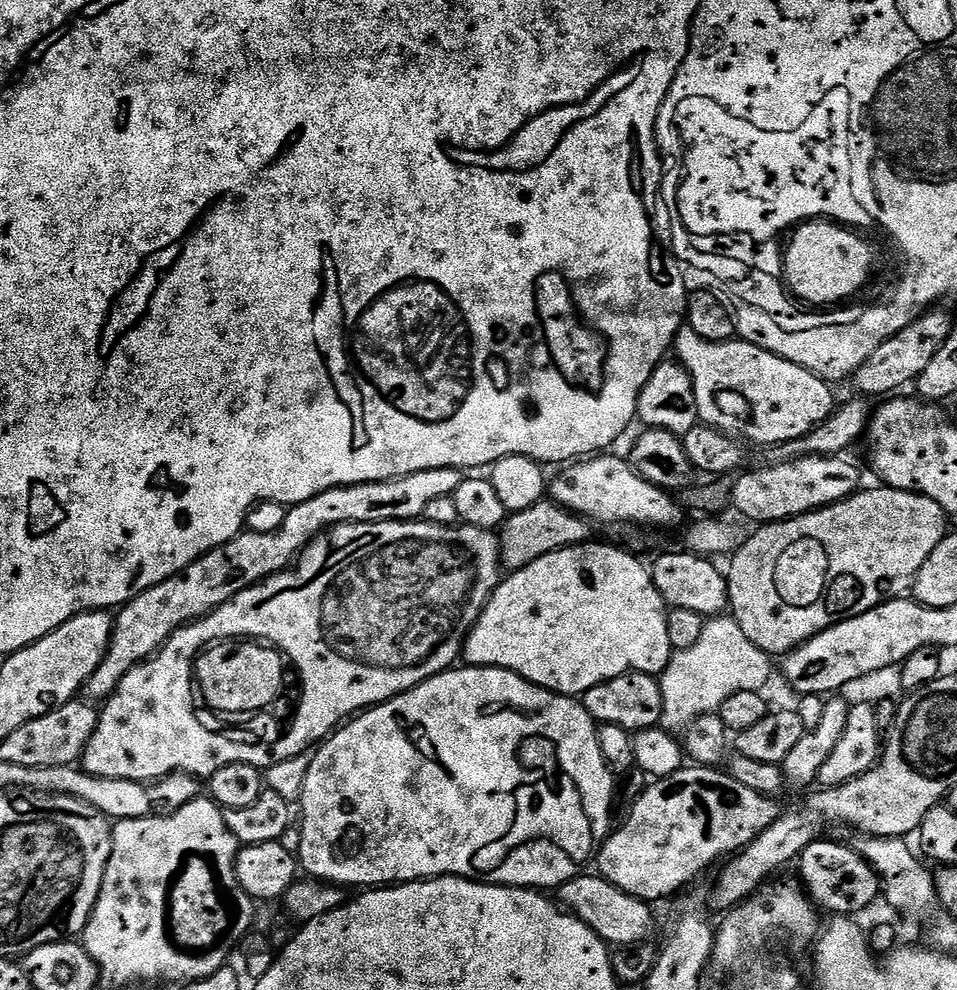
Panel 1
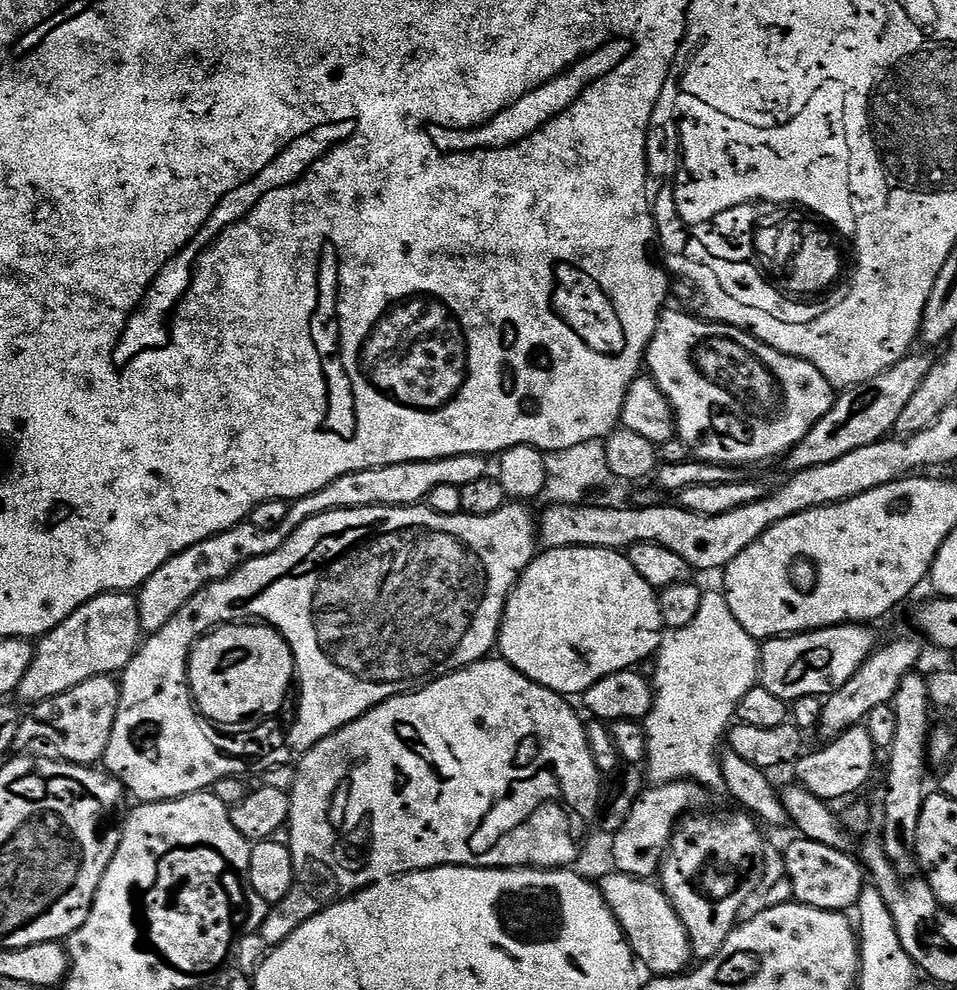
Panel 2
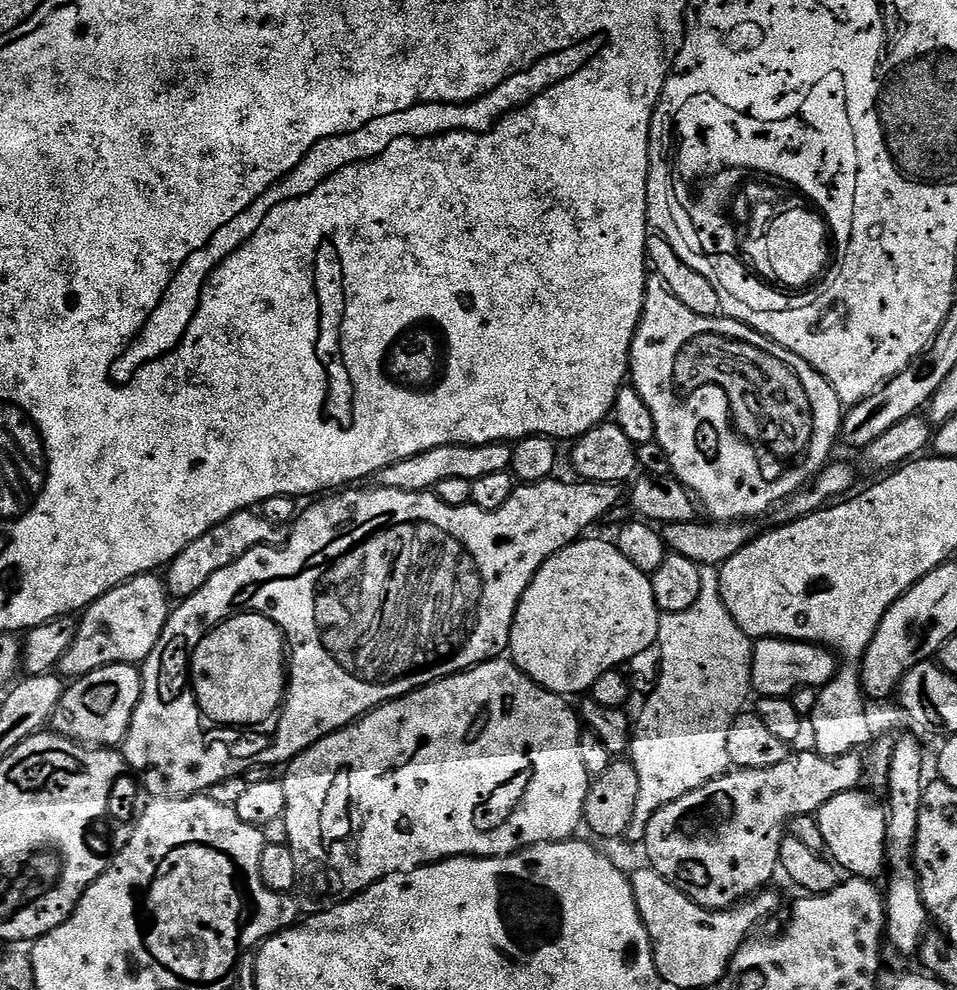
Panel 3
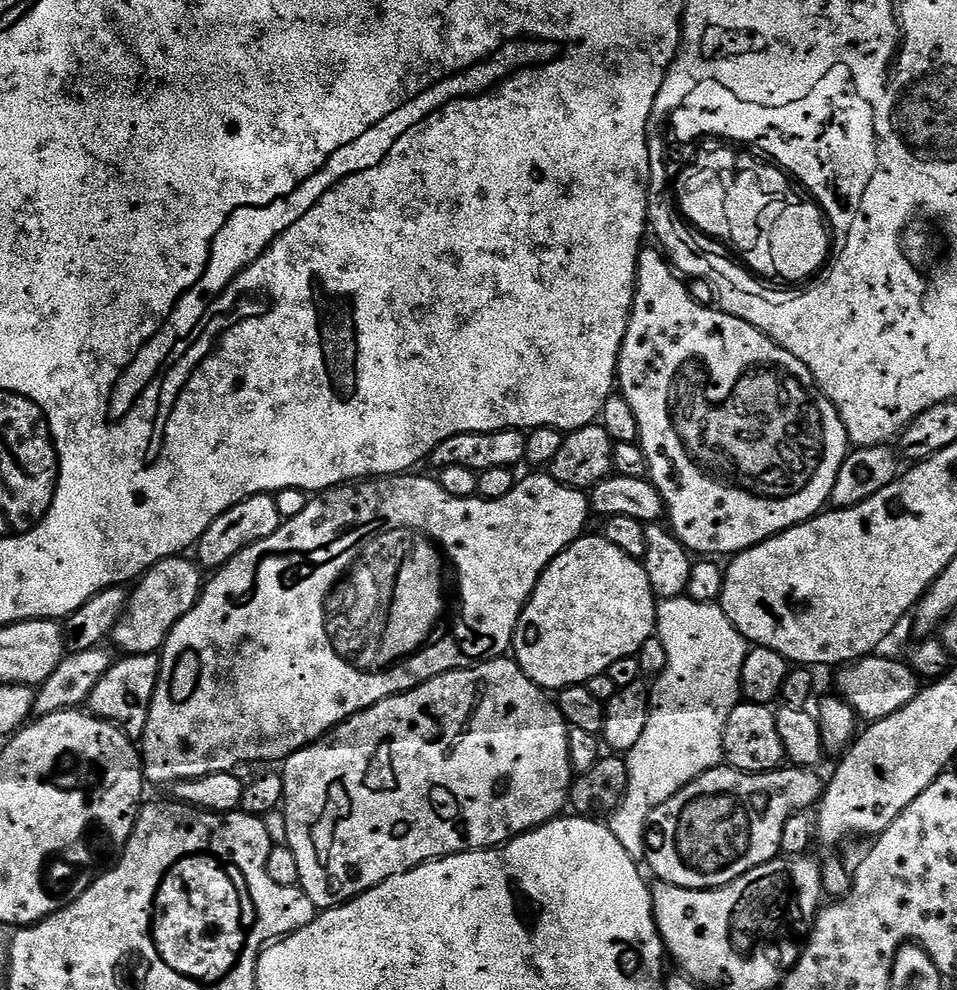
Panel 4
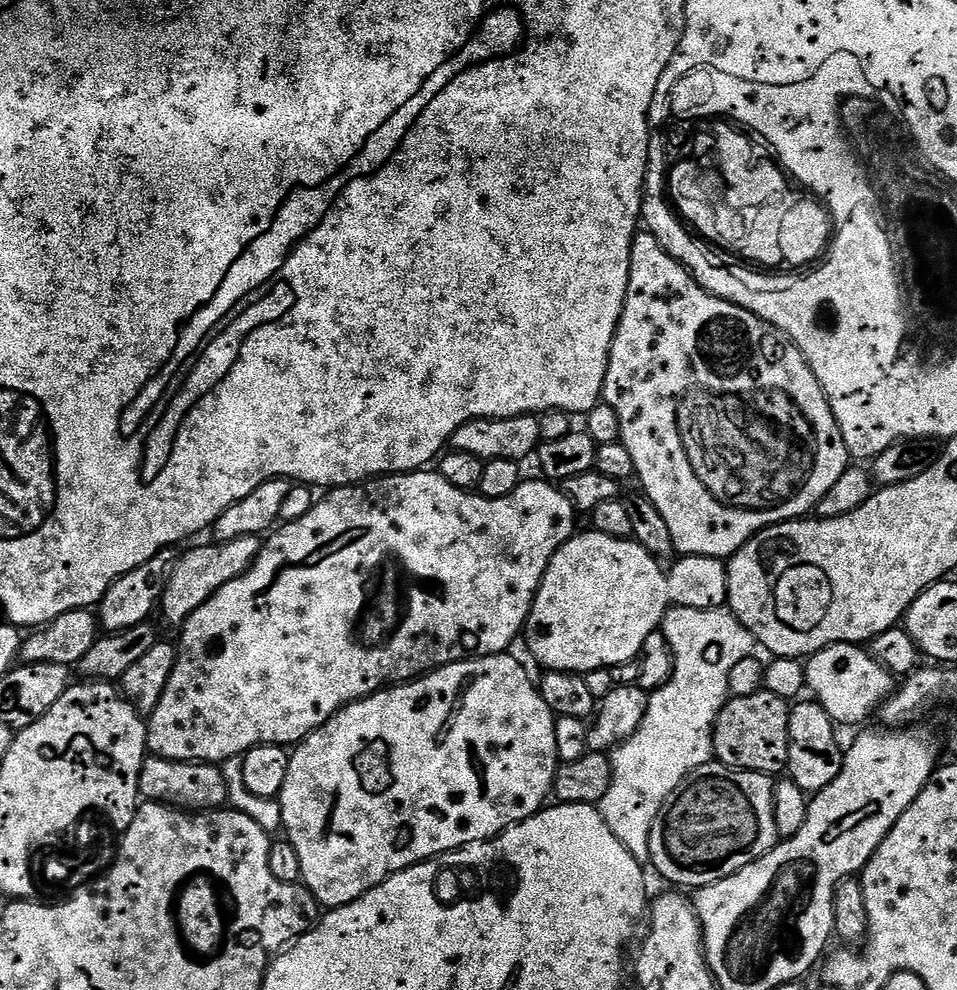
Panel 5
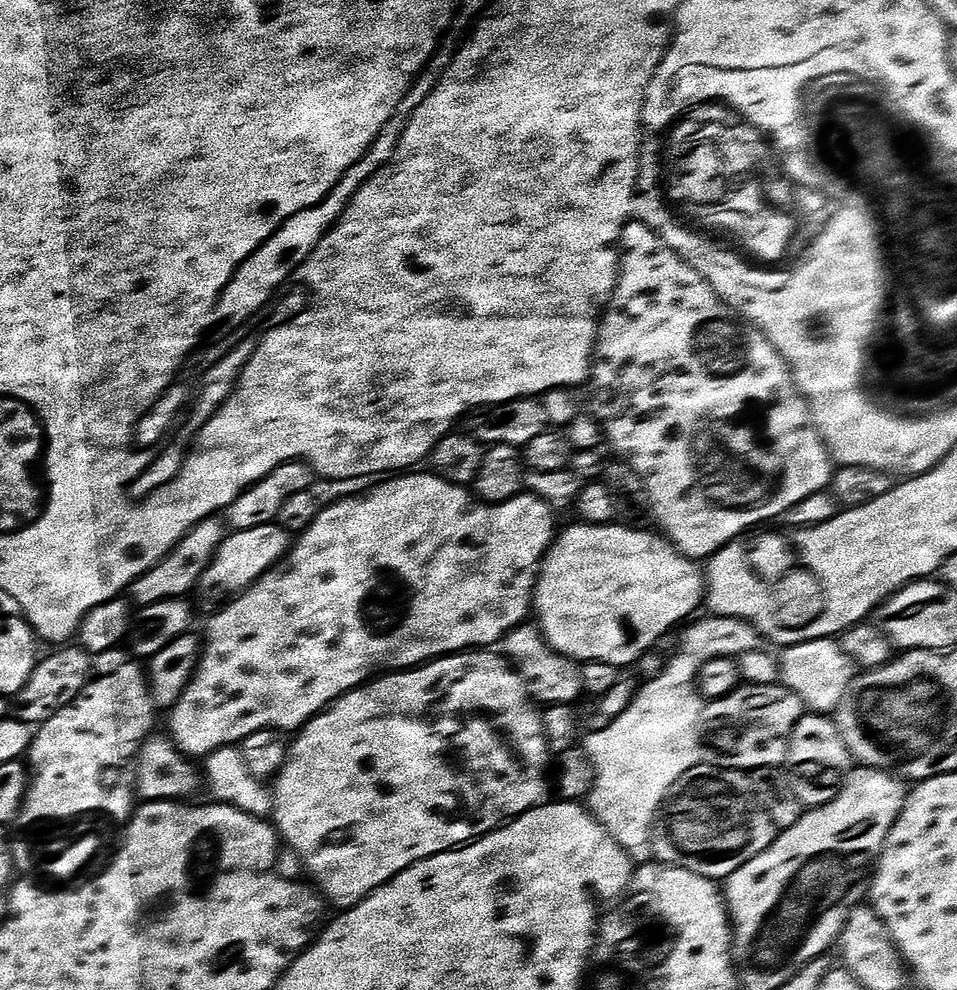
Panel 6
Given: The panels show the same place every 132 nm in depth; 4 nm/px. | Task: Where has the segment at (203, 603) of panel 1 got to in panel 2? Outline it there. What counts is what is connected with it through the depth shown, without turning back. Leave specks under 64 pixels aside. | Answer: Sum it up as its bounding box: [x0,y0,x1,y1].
[139,456,490,634]

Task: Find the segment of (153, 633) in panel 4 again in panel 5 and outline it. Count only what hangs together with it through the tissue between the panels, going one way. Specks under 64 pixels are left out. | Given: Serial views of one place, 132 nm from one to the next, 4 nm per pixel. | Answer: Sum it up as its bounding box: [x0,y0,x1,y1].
[158,536,262,626]

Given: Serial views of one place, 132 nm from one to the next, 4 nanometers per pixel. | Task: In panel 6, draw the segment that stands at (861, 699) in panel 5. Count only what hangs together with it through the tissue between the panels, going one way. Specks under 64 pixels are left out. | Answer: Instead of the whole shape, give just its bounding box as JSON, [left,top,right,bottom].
[779,639,856,714]

